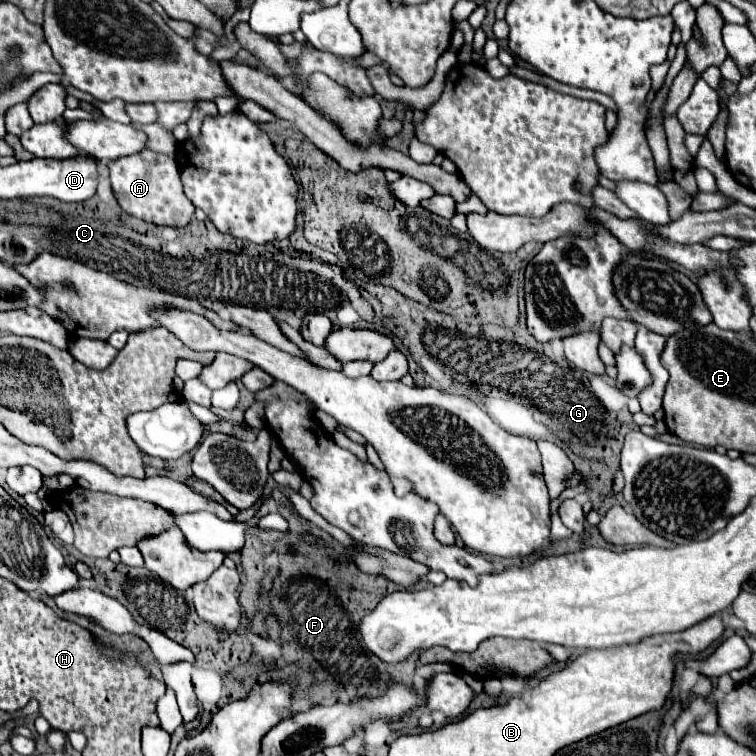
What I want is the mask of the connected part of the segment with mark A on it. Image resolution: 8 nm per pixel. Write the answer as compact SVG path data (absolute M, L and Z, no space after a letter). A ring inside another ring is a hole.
M145 149L145 153L113 161L109 165L109 171L113 195L127 215L143 219L153 225L169 225L169 227L185 227L193 219L195 207L183 193L175 159Z

